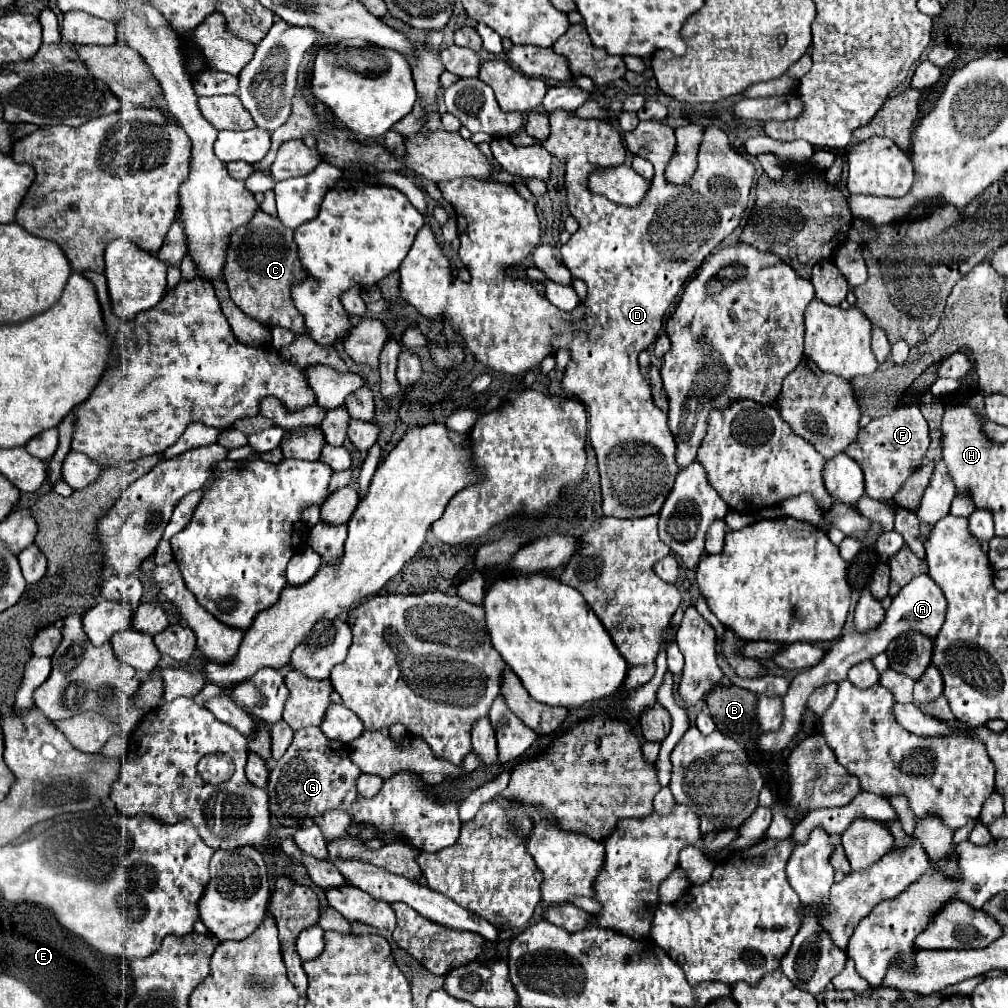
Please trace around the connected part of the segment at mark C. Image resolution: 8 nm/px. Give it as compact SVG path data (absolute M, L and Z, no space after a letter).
M258 208L254 218L246 226L232 232L232 238L226 250L224 276L226 276L232 302L244 314L256 318L266 326L282 326L294 332L296 336L306 332L304 318L296 310L290 298L290 288L306 280L308 274L300 266L292 230L288 230L286 226L280 226L278 218Z

